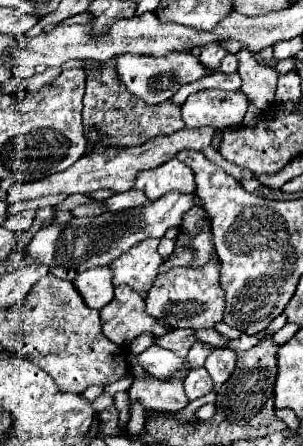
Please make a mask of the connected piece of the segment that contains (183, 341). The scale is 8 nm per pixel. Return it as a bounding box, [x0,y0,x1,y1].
[156,329,196,357]

